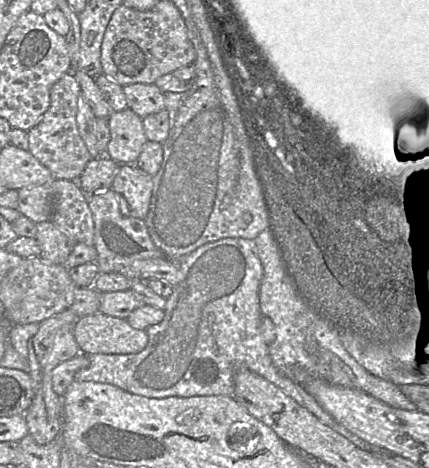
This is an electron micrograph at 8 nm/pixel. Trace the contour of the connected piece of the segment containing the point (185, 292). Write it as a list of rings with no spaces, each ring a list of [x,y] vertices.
[[[225,238],[207,243],[178,261],[180,281],[166,299],[164,317],[158,324],[145,329],[147,346],[135,354],[89,355],[90,365],[78,371],[75,381],[107,383],[147,398],[194,397],[224,395],[233,396],[235,375],[239,369],[249,370],[279,387],[299,405],[306,408],[324,425],[328,426],[361,450],[370,452],[371,444],[349,432],[336,422],[304,386],[294,383],[272,363],[269,345],[275,337],[271,320],[264,317],[259,303],[259,290],[263,278],[263,267],[256,253],[254,240]]]

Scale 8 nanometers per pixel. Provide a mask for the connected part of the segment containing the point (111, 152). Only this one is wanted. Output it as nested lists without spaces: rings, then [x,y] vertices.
[[[127,108],[112,112],[108,125],[111,138],[104,157],[118,164],[135,164],[143,146],[149,141],[144,132],[142,118]]]

